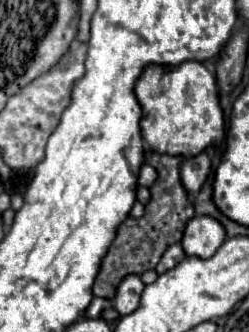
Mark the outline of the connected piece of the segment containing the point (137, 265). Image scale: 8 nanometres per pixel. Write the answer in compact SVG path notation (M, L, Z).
M145 149L145 163L157 171L157 181L149 187L151 201L145 205L145 215L141 219L127 219L117 227L117 235L115 235L107 255L103 257L101 271L99 271L95 285L93 285L95 297L113 299L117 293L117 287L125 275L131 275L131 273L141 275L143 271L153 269L159 263L163 251L169 245L181 241L185 223L191 217L195 217L193 203L189 201L187 191L181 183L181 175L179 175L181 161L183 161L183 157L179 157L179 155L177 157L161 155L151 149Z

